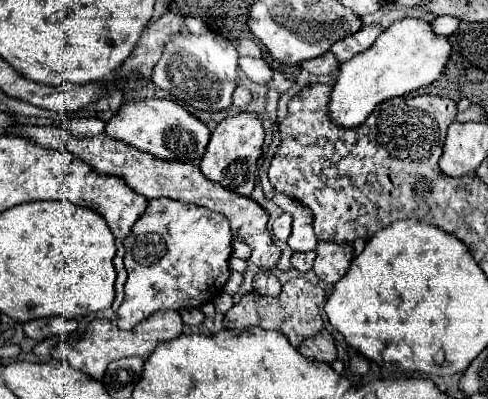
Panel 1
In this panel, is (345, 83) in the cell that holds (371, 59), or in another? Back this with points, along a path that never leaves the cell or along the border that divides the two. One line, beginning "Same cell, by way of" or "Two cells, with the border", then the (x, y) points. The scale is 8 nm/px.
Same cell, by way of (355, 67)

